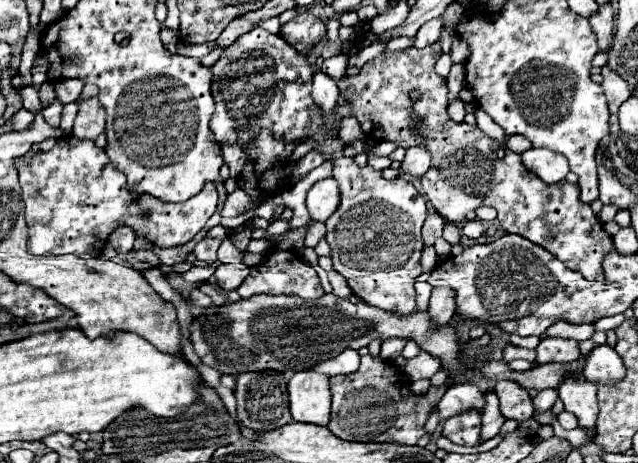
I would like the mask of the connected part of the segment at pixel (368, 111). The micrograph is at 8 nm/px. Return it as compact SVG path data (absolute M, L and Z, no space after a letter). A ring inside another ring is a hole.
M430 44L426 48L406 48L406 50L396 50L396 52L384 52L382 56L372 58L366 62L358 74L354 76L344 76L338 80L340 94L350 100L354 106L344 108L336 106L336 112L346 112L344 116L356 116L362 132L376 140L390 140L396 146L412 146L418 142L418 138L424 136L424 142L428 146L428 152L432 156L432 166L428 174L422 176L422 188L430 204L436 208L436 212L446 220L446 222L462 222L466 218L468 210L476 210L480 206L492 206L498 212L498 222L506 232L522 234L524 238L532 240L534 244L546 248L550 254L554 254L558 260L562 260L568 268L580 272L588 280L604 280L604 270L602 270L602 260L604 256L614 248L612 236L600 226L596 214L592 212L590 204L580 200L580 188L568 182L556 182L556 184L546 184L538 180L534 174L526 172L526 168L520 164L520 156L506 150L504 156L498 156L498 144L484 136L478 126L470 126L464 122L454 122L446 114L446 104L448 104L448 84L442 76L434 72L434 64L440 58L442 48L440 44ZM418 92L420 96L412 100L408 94Z

